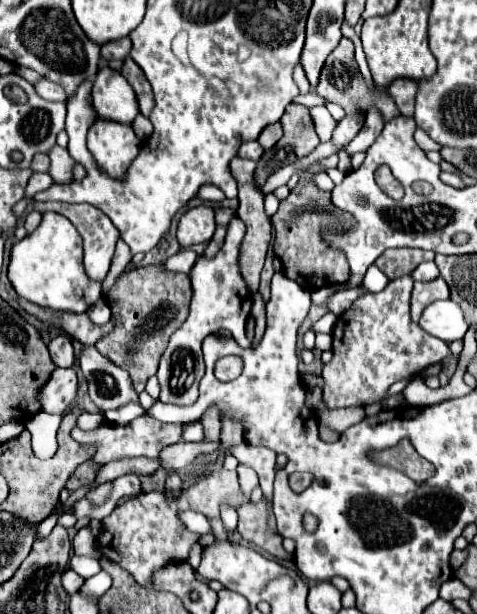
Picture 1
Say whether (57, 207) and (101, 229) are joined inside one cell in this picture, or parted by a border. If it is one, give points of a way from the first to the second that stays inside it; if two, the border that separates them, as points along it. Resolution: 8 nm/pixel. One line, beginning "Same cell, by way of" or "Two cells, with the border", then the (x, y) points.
Same cell, by way of (79, 221)

